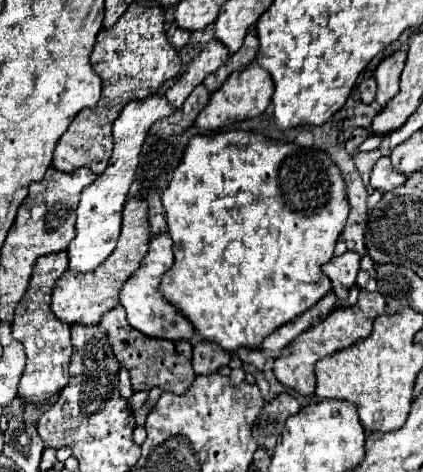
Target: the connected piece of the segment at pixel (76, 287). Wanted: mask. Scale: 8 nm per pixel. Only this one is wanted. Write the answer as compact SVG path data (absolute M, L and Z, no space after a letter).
M129 199L123 209L123 225L121 225L121 235L117 241L115 251L109 255L109 261L101 263L93 273L69 273L65 271L51 293L51 311L57 319L69 323L69 325L85 325L85 327L95 327L99 325L101 317L111 311L113 307L119 305L119 291L127 277L131 277L147 249L149 249L149 223L147 223L147 209L141 199Z

